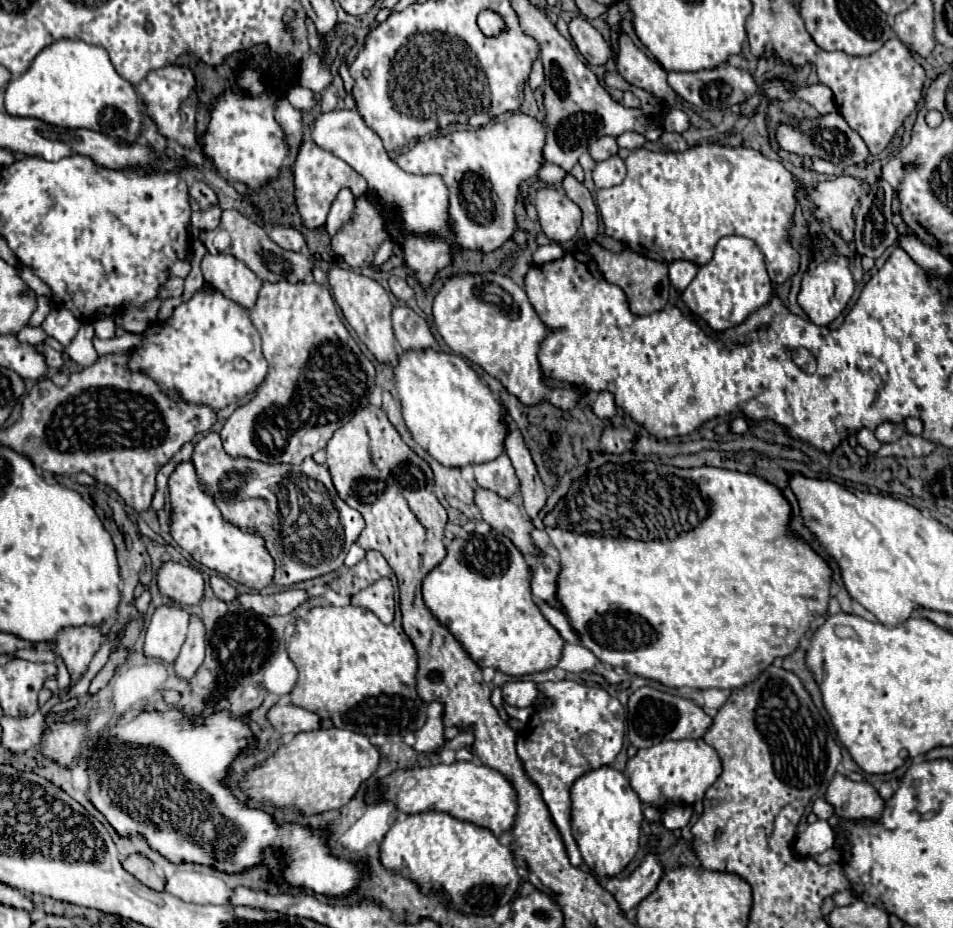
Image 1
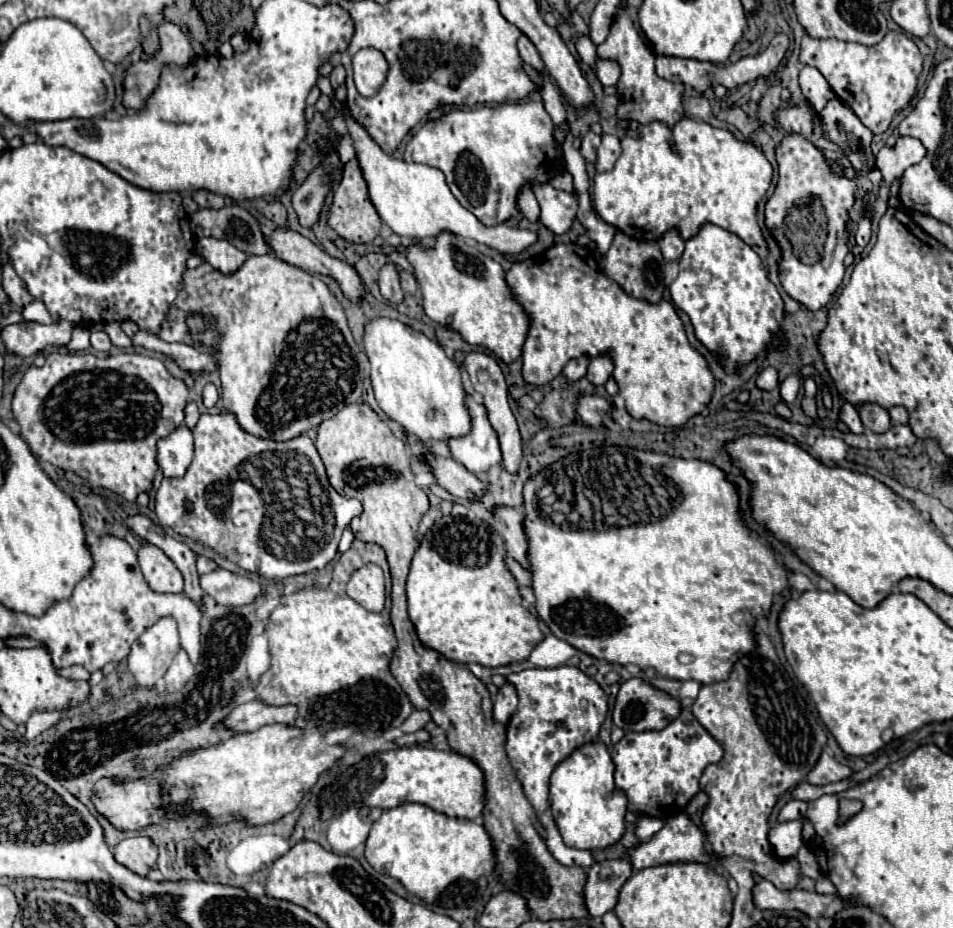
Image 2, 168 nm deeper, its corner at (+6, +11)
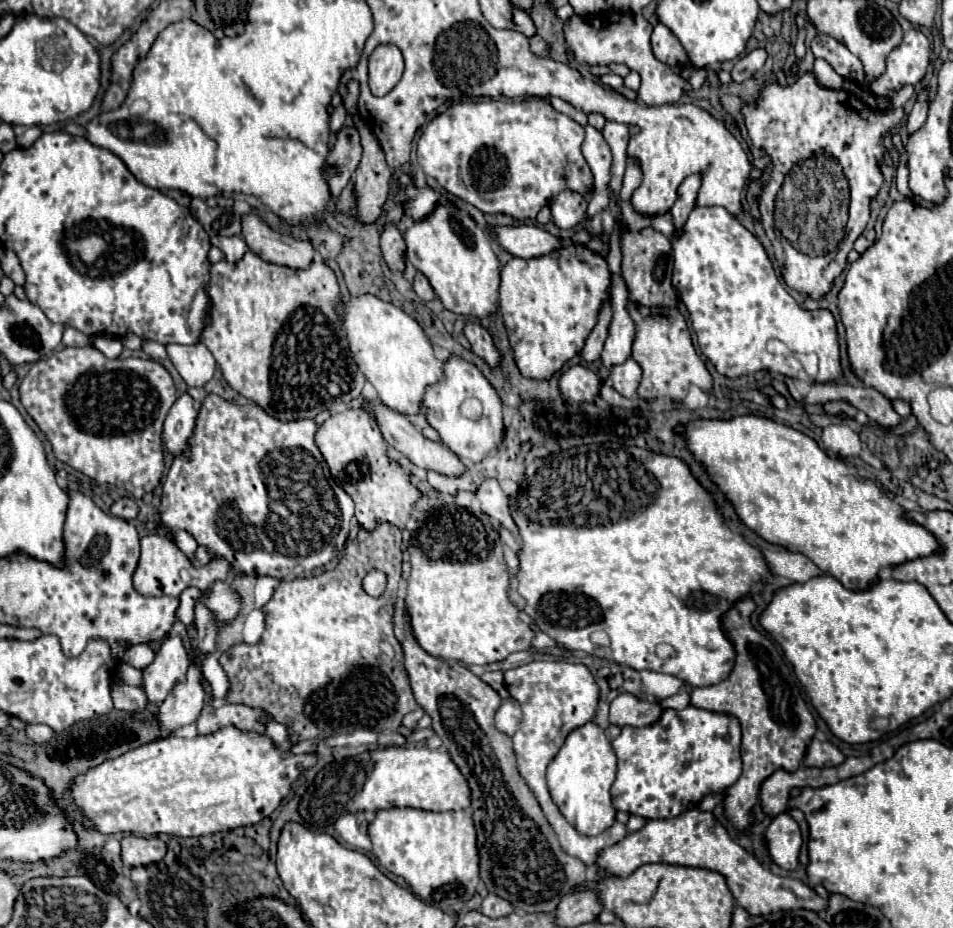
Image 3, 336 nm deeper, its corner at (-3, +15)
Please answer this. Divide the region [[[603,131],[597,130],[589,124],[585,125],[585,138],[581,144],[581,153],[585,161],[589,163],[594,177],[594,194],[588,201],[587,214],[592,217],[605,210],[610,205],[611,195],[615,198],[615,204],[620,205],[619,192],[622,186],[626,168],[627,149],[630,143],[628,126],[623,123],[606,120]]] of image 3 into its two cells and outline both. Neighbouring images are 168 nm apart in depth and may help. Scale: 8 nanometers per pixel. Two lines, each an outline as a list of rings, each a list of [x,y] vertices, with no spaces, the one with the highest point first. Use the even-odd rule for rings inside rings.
[[[606,120],[602,134],[606,140],[609,149],[612,152],[611,181],[612,196],[615,198],[615,204],[620,205],[619,192],[622,186],[623,176],[626,168],[627,149],[630,143],[630,134],[628,126],[623,123]]]
[[[589,124],[585,125],[584,131],[585,138],[581,144],[581,153],[589,163],[594,177],[594,194],[588,201],[587,209],[588,217],[592,217],[610,205],[612,188],[609,183],[613,158],[601,131]]]

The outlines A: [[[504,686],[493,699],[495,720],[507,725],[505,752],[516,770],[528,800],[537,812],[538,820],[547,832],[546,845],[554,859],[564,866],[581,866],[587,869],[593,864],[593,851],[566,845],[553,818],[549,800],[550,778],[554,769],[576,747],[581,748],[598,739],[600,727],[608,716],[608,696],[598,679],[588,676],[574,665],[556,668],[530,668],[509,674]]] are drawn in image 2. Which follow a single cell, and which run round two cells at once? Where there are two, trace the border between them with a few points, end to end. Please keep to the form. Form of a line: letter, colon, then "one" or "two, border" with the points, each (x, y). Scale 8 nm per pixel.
A: two, border (506, 681), (509, 681), (516, 688), (518, 699), (516, 709), (507, 721), (507, 724)

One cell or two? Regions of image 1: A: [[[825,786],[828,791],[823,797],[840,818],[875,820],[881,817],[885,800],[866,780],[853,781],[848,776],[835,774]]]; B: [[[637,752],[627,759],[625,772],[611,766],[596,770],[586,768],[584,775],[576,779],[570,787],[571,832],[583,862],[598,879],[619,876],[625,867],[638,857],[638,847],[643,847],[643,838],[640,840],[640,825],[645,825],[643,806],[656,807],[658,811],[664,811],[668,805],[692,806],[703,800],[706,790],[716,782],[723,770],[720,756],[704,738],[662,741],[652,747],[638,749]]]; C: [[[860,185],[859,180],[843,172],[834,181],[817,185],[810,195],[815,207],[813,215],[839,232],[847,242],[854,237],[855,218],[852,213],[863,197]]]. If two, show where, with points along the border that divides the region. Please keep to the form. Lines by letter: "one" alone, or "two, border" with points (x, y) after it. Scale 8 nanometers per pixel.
A: one
B: two, border (625, 772), (624, 774), (629, 785), (643, 805)
C: one

